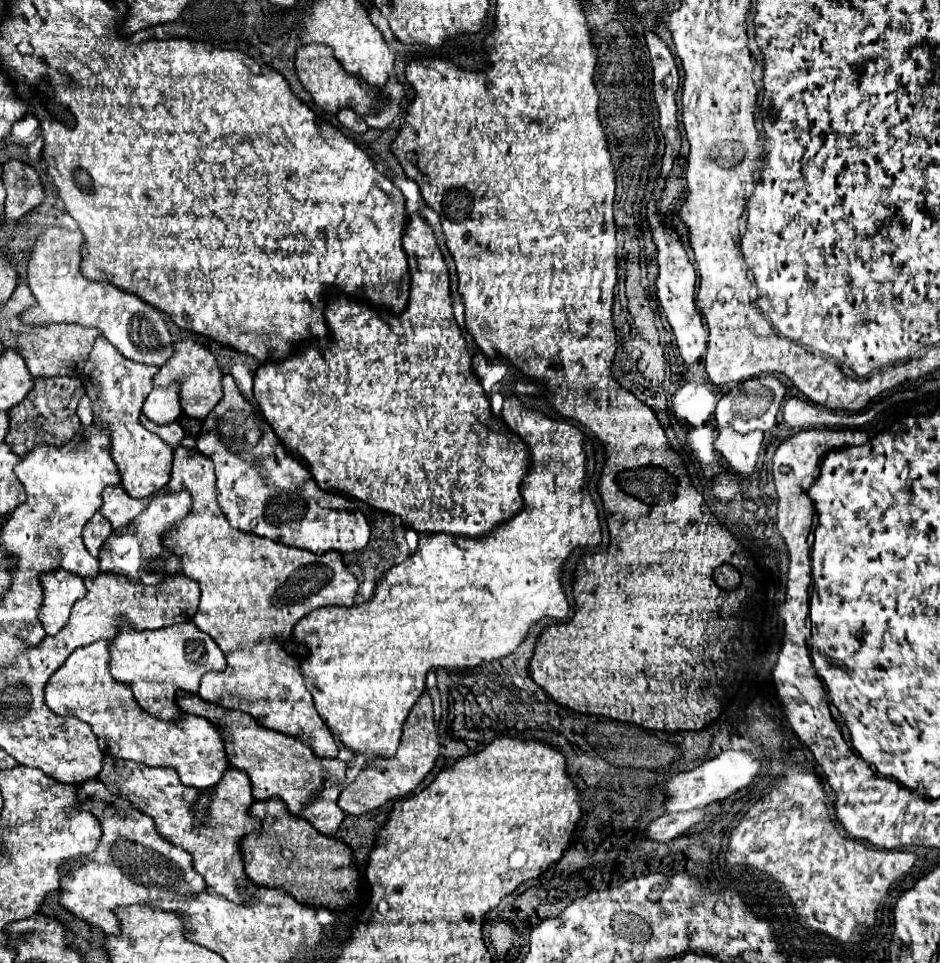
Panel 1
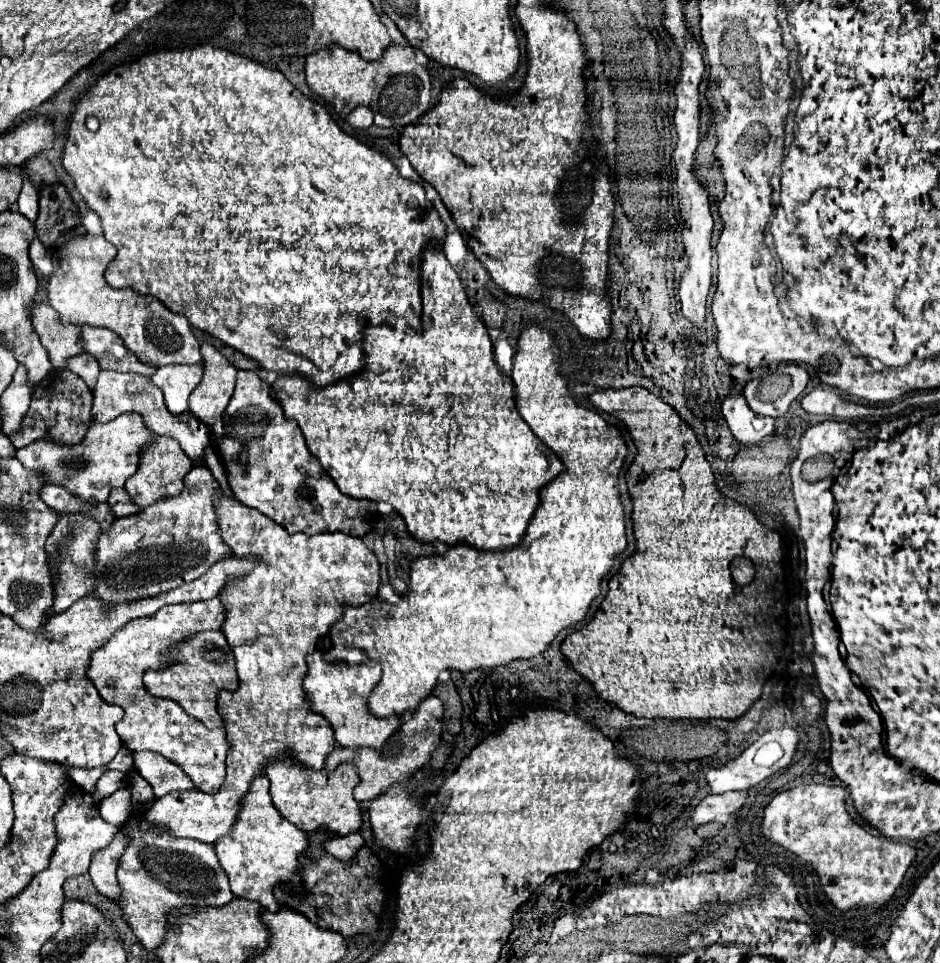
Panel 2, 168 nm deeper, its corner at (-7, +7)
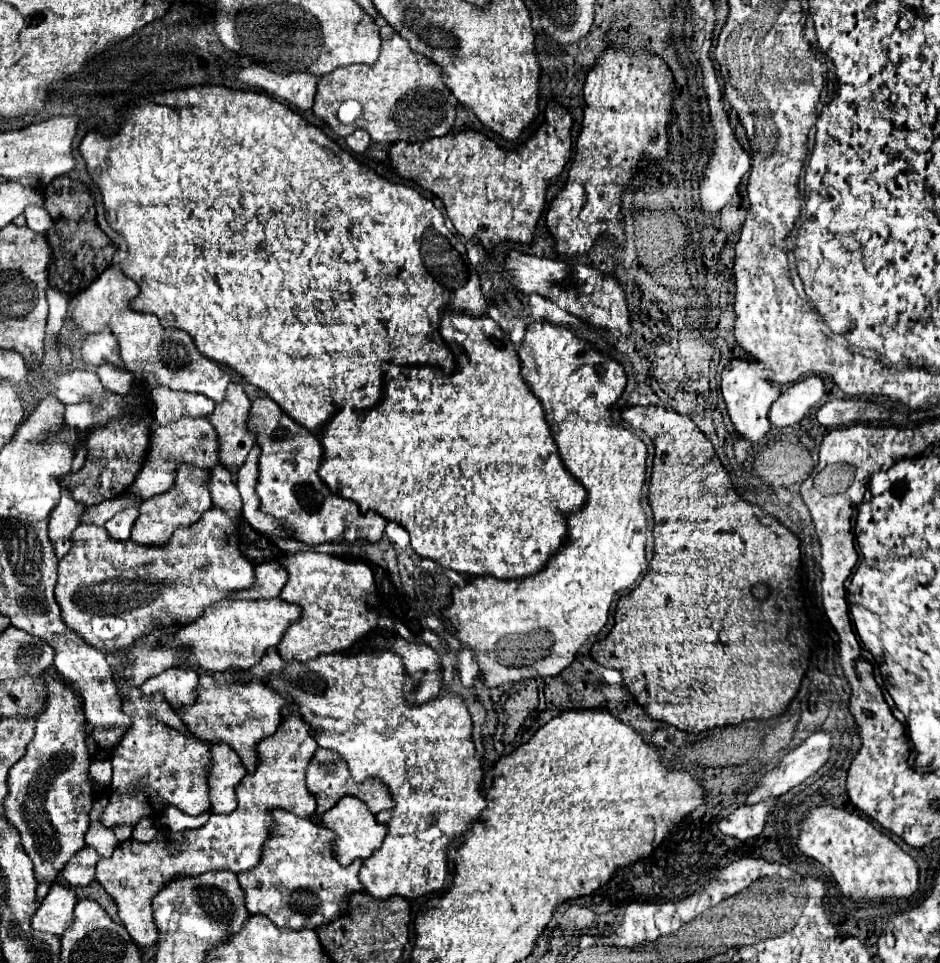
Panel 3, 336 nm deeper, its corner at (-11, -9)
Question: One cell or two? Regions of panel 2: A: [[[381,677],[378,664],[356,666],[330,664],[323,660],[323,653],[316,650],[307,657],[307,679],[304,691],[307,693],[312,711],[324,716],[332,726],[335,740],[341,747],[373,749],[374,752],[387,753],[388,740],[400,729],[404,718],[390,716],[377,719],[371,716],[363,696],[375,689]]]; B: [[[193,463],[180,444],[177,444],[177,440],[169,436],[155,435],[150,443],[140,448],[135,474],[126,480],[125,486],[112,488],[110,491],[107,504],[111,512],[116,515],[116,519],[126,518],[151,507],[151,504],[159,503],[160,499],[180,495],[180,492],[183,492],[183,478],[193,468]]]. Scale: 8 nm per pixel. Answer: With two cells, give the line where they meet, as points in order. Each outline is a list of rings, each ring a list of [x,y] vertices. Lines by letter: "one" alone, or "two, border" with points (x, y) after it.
A: one
B: two, border (123, 486), (128, 497), (140, 509)

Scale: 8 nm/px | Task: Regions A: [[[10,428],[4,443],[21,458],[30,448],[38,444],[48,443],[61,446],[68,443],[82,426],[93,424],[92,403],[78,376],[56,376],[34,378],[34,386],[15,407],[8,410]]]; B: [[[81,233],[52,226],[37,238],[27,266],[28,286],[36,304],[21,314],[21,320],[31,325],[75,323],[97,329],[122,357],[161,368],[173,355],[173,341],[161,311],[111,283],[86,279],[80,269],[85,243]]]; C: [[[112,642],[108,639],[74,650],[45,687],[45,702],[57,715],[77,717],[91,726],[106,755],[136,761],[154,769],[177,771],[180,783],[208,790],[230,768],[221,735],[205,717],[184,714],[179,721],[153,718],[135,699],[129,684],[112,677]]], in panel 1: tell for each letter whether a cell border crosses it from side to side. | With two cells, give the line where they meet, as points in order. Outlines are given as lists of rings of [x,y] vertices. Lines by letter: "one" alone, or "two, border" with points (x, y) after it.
A: two, border (85, 393), (79, 399), (76, 410), (79, 422), (82, 425)
B: one
C: one

